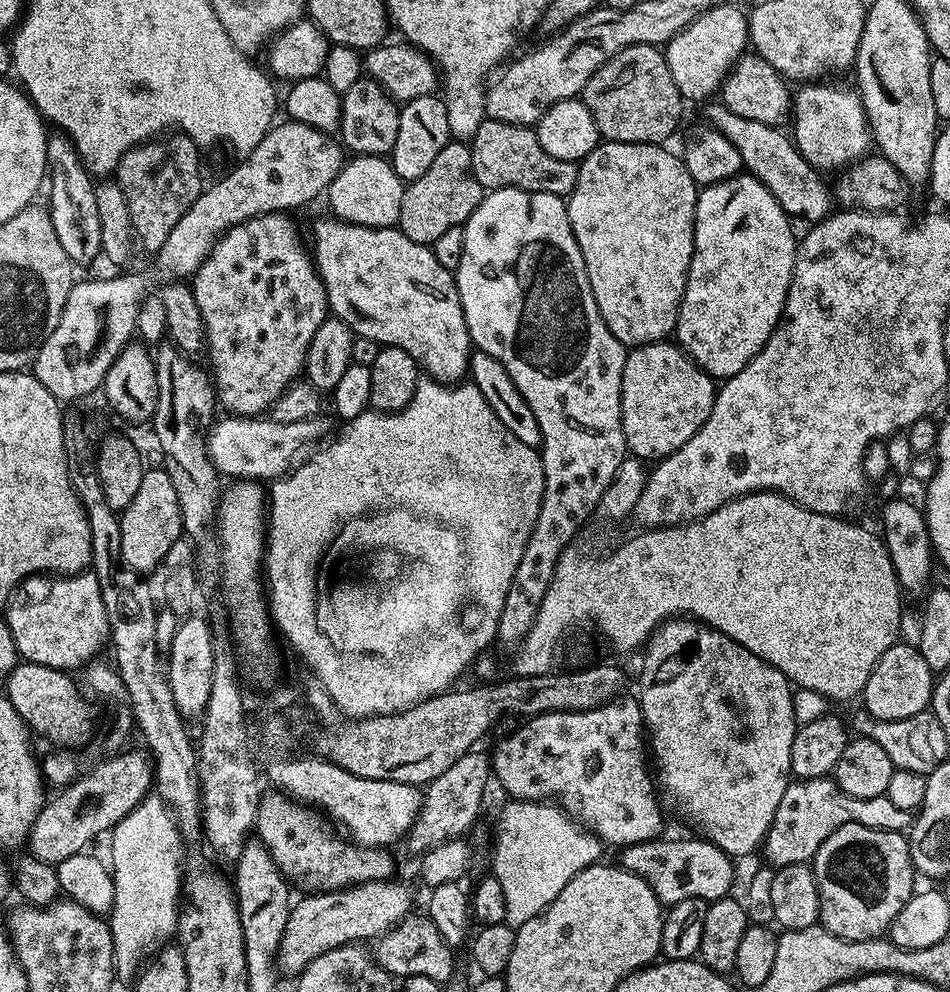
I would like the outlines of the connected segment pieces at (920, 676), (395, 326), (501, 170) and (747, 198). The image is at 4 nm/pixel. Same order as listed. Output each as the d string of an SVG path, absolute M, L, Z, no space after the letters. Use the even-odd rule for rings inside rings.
M897 642L885 650L874 666L862 693L864 708L873 720L901 720L925 711L932 703L934 673L928 668L919 647Z
M331 222L324 224L320 228L320 237L316 240L316 252L314 248L314 260L318 265L318 271L324 282L324 290L328 293L328 306L331 315L347 324L357 336L374 338L381 346L390 348L401 348L406 350L406 354L414 360L421 369L424 368L429 377L437 382L443 382L445 385L455 385L457 382L465 379L466 373L470 368L470 337L464 311L460 305L460 295L456 289L456 277L442 262L438 262L436 255L432 253L431 247L426 244L419 244L406 234L402 234L399 227L389 226L387 228L357 228L355 225L349 225L343 222Z
M484 119L470 141L472 173L486 190L521 188L524 192L549 192L565 198L576 185L577 165L570 160L554 158L542 150L531 127Z
M741 174L727 184L705 187L697 195L692 261L688 267L688 279L684 281L680 313L676 315L674 340L690 357L691 363L709 376L727 378L741 366L749 364L780 323L798 251L797 237L792 237L788 223L789 217L780 203L751 174Z

